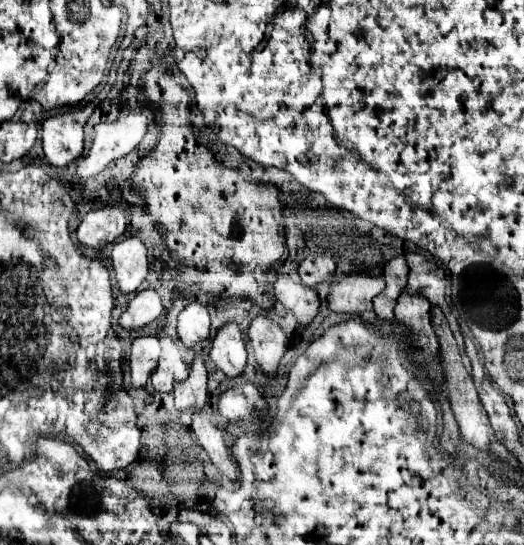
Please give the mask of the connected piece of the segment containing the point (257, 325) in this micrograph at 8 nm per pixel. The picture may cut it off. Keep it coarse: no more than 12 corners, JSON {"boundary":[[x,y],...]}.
{"boundary":[[257,315],[249,339],[263,375],[275,377],[283,329]]}

